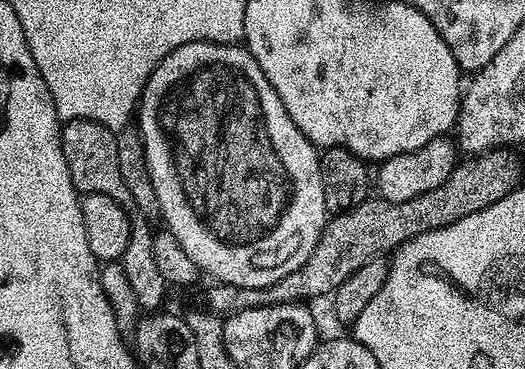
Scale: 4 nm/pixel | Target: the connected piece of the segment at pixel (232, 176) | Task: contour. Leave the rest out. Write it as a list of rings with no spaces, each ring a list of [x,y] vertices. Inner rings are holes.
[[[184,43],[178,49],[174,49],[154,69],[154,73],[148,78],[144,92],[140,94],[138,104],[138,130],[140,140],[144,143],[146,153],[146,165],[150,173],[150,181],[154,181],[154,193],[158,197],[160,215],[165,219],[167,230],[190,253],[190,257],[200,268],[205,276],[213,275],[216,283],[229,283],[230,285],[242,285],[243,287],[265,287],[274,285],[274,281],[282,281],[286,273],[294,273],[314,253],[314,245],[318,245],[318,237],[322,237],[324,224],[330,218],[323,197],[322,173],[320,172],[320,155],[318,148],[308,140],[290,121],[290,113],[286,113],[286,105],[282,105],[282,97],[266,81],[266,73],[254,61],[247,47],[230,43]]]

